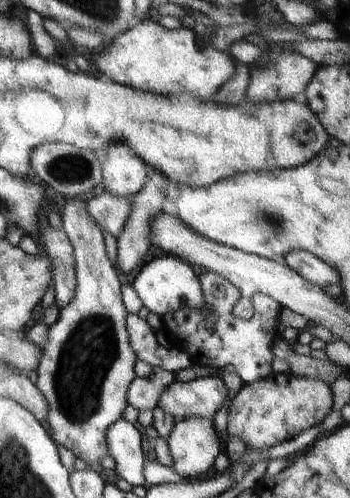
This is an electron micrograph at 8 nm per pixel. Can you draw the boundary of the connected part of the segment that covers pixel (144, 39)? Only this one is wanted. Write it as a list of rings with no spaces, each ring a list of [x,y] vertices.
[[[148,16],[132,29],[114,37],[110,45],[104,44],[93,56],[93,61],[100,73],[110,77],[114,83],[165,96],[194,93],[204,100],[211,100],[236,71],[232,57],[227,51],[216,50],[209,37],[202,38],[197,31],[184,27],[164,29]]]

